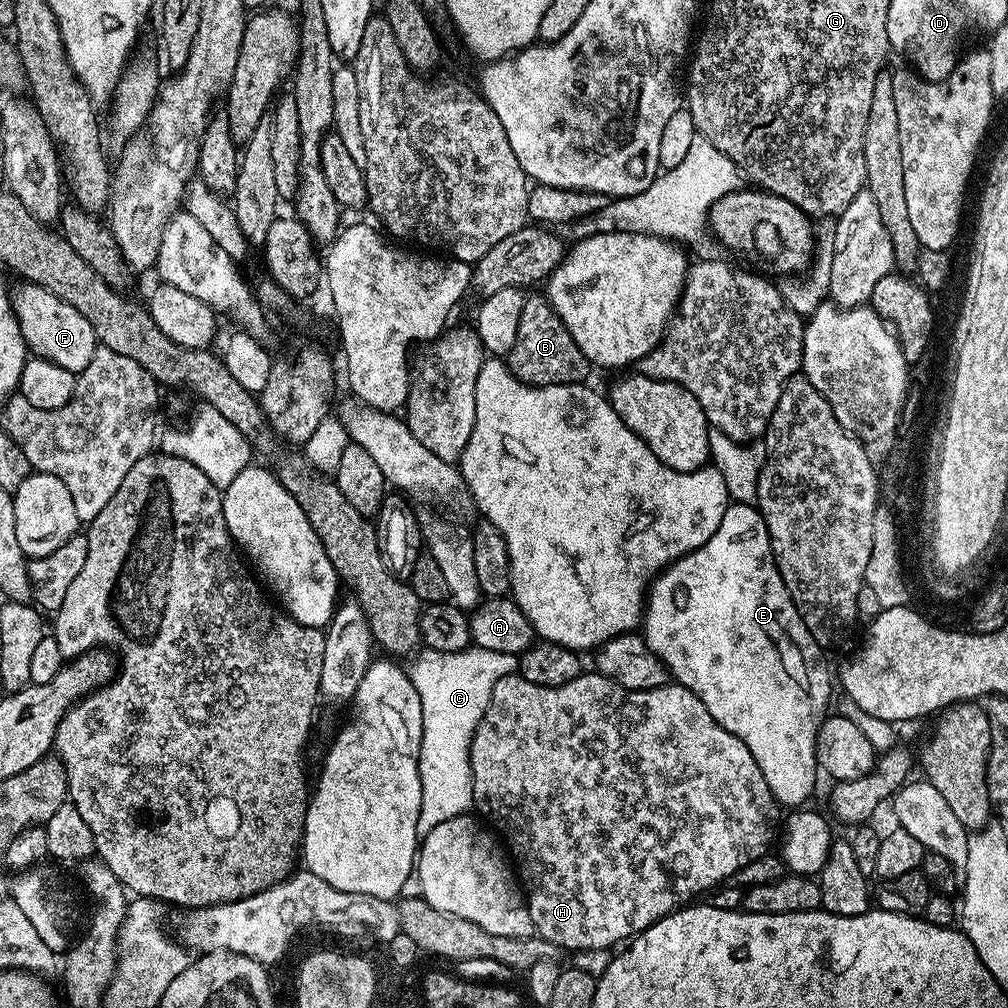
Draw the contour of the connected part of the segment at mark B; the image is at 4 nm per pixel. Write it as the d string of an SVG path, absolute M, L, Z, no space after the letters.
M525 295L522 318L518 318L518 338L506 357L508 370L516 380L531 384L533 388L558 386L559 384L583 384L589 378L588 359L578 350L578 342L570 338L570 330L558 318L547 295Z

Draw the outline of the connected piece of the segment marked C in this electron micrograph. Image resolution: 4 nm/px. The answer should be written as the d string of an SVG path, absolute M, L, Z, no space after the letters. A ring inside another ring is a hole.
M475 646L460 652L424 650L415 657L410 675L422 702L422 742L420 781L422 810L418 814L418 837L422 838L441 822L465 815L473 807L470 746L482 714L490 702L494 686L503 676L517 671L517 657L482 650Z

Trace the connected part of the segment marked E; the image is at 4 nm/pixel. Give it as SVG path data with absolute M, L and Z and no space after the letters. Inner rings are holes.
M729 503L726 514L722 514L722 522L718 522L718 530L714 530L711 538L702 546L698 546L698 550L687 552L681 560L669 564L653 579L646 593L642 635L650 650L654 650L654 654L658 654L658 658L662 658L662 662L668 667L671 679L681 684L683 688L689 688L704 703L706 710L710 710L714 722L718 722L730 734L737 736L750 750L750 754L754 754L754 762L758 762L758 770L762 770L762 778L766 778L766 786L770 786L773 801L781 805L792 804L788 806L803 805L800 803L816 788L816 776L818 777L816 729L824 721L825 716L829 715L834 676L833 673L832 676L828 673L828 664L824 661L825 649L820 648L818 642L814 642L814 638L810 638L810 630L806 630L806 622L802 622L782 582L782 574L774 562L770 534L766 530L766 522L760 517L759 508L750 504Z

